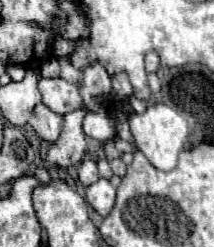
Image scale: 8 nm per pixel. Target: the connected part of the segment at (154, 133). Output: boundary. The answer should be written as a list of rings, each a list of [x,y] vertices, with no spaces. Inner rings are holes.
[[[152,103],[152,105],[148,105],[148,109],[144,113],[132,115],[130,129],[132,129],[134,141],[136,141],[136,149],[140,149],[150,159],[150,163],[160,171],[170,171],[176,167],[178,155],[186,147],[188,135],[190,135],[188,121],[164,103]]]

